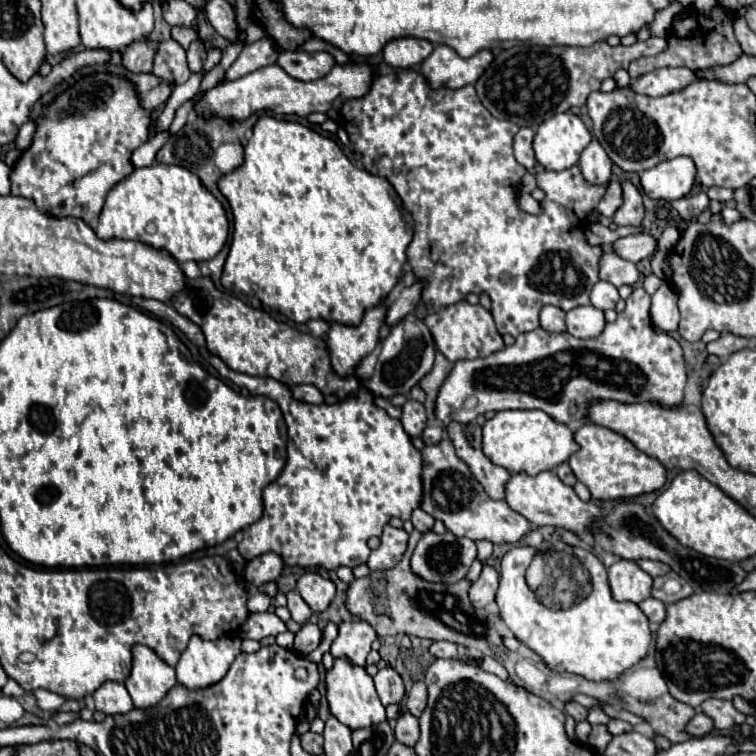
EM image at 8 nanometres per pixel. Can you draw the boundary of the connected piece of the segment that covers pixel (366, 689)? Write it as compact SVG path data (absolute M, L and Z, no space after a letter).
M334 658L332 668L326 670L326 700L328 700L330 712L352 730L380 724L386 720L384 706L376 694L374 682L368 676L366 668L352 664L348 658Z

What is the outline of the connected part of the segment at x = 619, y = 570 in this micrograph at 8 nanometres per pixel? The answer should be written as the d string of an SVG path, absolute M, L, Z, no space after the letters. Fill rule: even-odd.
M620 558L608 568L608 582L612 588L612 596L616 600L628 602L642 602L650 598L652 590L652 576L646 574L634 560Z

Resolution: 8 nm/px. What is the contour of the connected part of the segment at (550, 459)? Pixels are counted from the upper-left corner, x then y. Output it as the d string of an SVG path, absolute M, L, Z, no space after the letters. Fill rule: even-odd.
M504 410L484 424L484 454L508 472L528 472L530 476L552 470L566 462L580 446L566 424L556 422L542 410Z

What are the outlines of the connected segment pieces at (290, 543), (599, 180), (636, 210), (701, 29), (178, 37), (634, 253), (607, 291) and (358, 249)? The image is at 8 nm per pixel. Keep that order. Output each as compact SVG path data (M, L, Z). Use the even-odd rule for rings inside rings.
M132 298L138 306L152 312L154 316L180 328L192 344L198 346L202 356L220 372L222 378L232 380L236 386L246 388L250 394L266 396L278 402L286 418L288 428L288 458L280 476L264 488L264 514L258 522L244 528L244 540L238 544L238 552L244 560L252 560L266 552L276 552L286 566L322 566L326 570L336 570L340 566L354 568L364 564L370 556L368 540L380 536L382 528L392 516L400 520L410 520L414 508L422 504L422 454L414 448L410 436L404 432L400 420L392 420L382 408L374 404L374 394L360 386L352 396L346 396L336 404L306 404L292 396L292 390L274 378L254 378L230 370L216 354L208 352L204 334L186 316L178 314L170 304L158 300Z
M592 138L588 148L580 154L578 166L590 184L604 184L610 180L612 160L608 158L608 154L604 152L596 138Z
M620 180L622 186L622 206L614 214L618 226L640 226L644 218L644 204L640 190L630 180Z
M716 6L710 12L710 16L698 14L696 10L694 10L694 14L686 12L684 20L676 20L672 26L672 34L668 36L668 44L670 44L668 52L662 52L652 58L634 60L628 68L628 74L632 78L640 78L640 76L654 72L658 68L664 68L664 66L688 66L692 70L704 70L704 68L726 66L726 64L736 62L742 56L742 48L736 42L736 36L732 30L732 20L734 20L734 14L720 6Z
M174 26L174 28L172 28L172 38L174 38L176 42L180 42L180 46L182 46L182 48L188 48L188 44L190 44L192 40L196 40L196 38L198 38L198 30L196 30L196 28Z
M634 234L634 236L626 236L614 242L614 250L618 256L632 260L632 262L640 262L648 256L654 256L658 246L658 240L652 234Z
M598 282L590 294L590 304L598 310L608 310L608 308L614 308L616 302L620 300L620 294L618 294L618 288L610 282Z
M260 116L252 128L252 138L244 146L242 166L238 166L236 170L232 170L228 174L222 174L218 180L218 190L230 202L230 210L234 216L234 234L232 234L230 252L228 252L228 258L224 264L224 272L222 272L222 286L234 294L256 294L264 306L282 312L288 320L292 320L296 324L304 324L312 318L324 318L328 322L356 326L362 320L364 312L368 308L380 304L402 276L402 264L406 262L406 248L412 240L412 234L408 232L408 226L406 226L396 202L392 200L392 196L388 192L388 190L392 190L392 186L388 184L388 180L356 168L334 140L314 132L308 126L302 126L298 122L288 122L288 120L276 120L272 116Z

